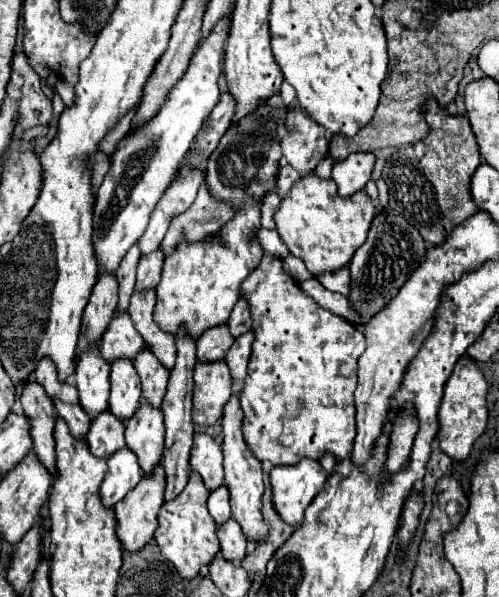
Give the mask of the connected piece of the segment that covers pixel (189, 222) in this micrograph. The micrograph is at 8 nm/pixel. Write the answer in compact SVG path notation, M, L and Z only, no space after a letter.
M203 180L199 194L195 202L189 206L189 210L173 218L173 224L169 226L169 232L161 242L163 256L173 254L177 244L183 242L183 236L185 236L185 242L199 242L207 234L217 234L219 228L225 226L233 216L235 216L235 208L231 204L213 200Z

